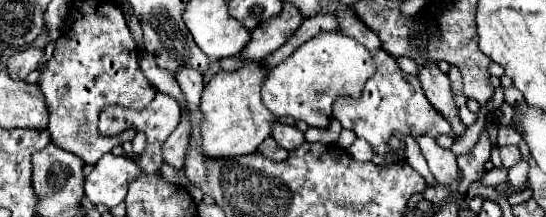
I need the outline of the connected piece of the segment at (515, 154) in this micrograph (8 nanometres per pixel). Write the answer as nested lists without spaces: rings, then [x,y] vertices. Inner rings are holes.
[[[503,146],[503,148],[501,148],[501,158],[503,158],[503,166],[505,166],[505,168],[511,168],[511,166],[515,166],[517,162],[523,160],[517,146]]]

